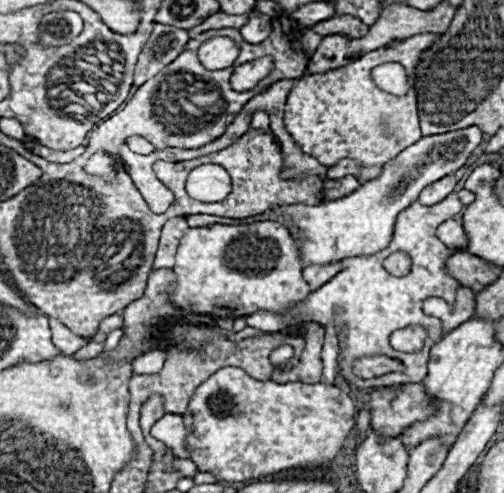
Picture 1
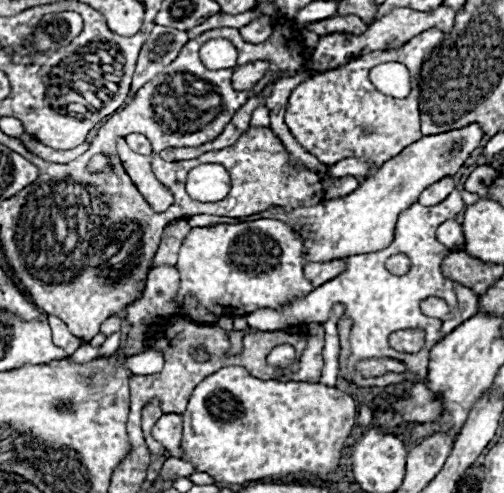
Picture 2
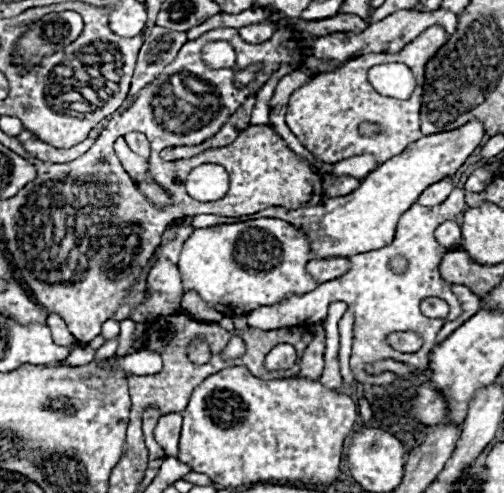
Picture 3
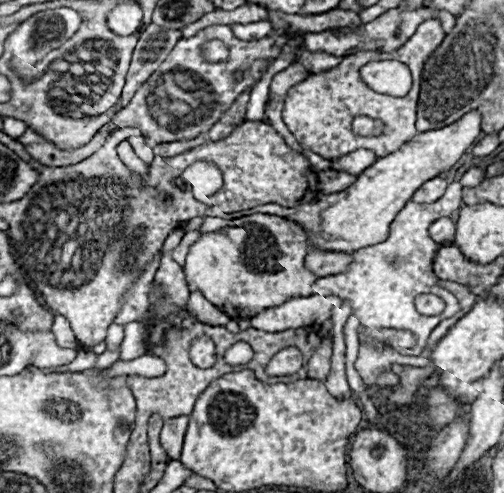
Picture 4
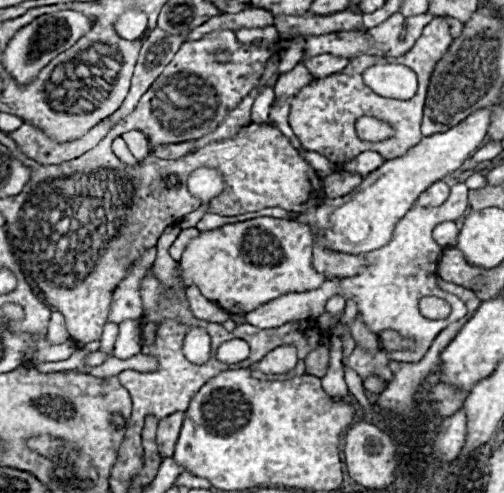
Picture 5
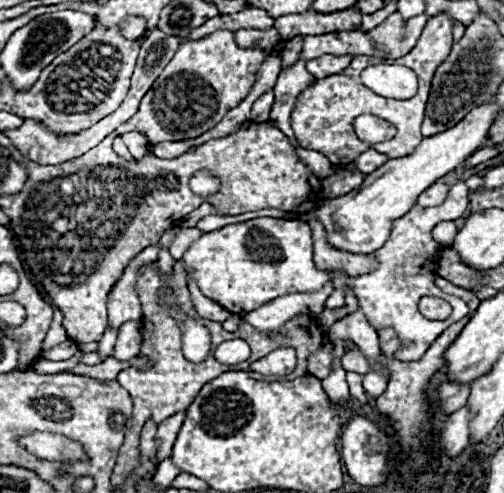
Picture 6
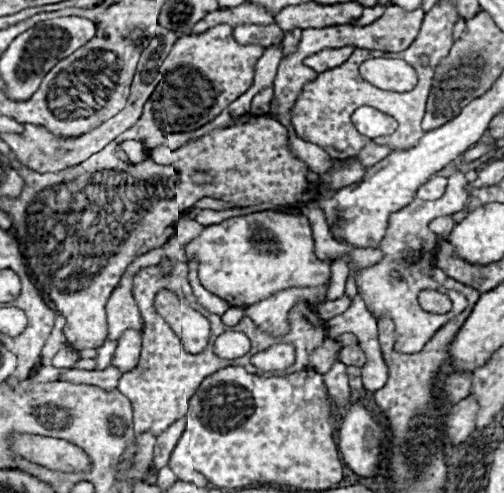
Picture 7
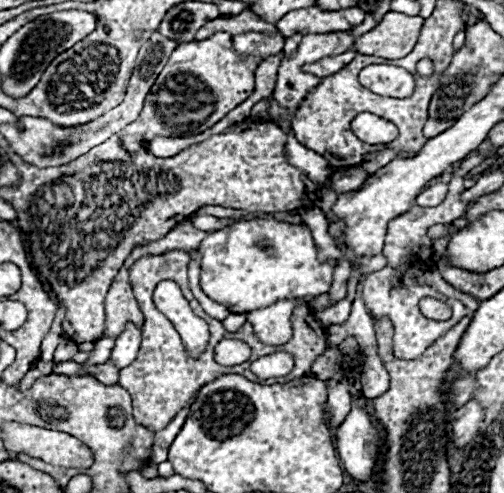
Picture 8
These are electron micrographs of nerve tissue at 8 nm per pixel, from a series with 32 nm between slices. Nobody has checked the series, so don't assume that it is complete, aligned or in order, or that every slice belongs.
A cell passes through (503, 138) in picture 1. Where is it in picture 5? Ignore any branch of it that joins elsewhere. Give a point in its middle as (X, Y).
(489, 152)

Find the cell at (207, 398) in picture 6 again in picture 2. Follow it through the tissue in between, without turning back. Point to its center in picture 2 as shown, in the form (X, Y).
(239, 429)

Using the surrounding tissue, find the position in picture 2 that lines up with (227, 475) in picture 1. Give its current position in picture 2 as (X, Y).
(227, 475)

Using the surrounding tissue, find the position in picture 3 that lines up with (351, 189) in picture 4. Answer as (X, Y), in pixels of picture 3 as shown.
(356, 192)

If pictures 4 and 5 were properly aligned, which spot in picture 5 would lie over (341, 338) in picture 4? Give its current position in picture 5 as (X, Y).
(336, 335)

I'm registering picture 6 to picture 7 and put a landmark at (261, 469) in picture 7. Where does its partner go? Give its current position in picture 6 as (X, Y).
(261, 476)

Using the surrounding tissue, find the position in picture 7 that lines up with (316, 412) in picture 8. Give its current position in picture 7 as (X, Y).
(316, 405)

